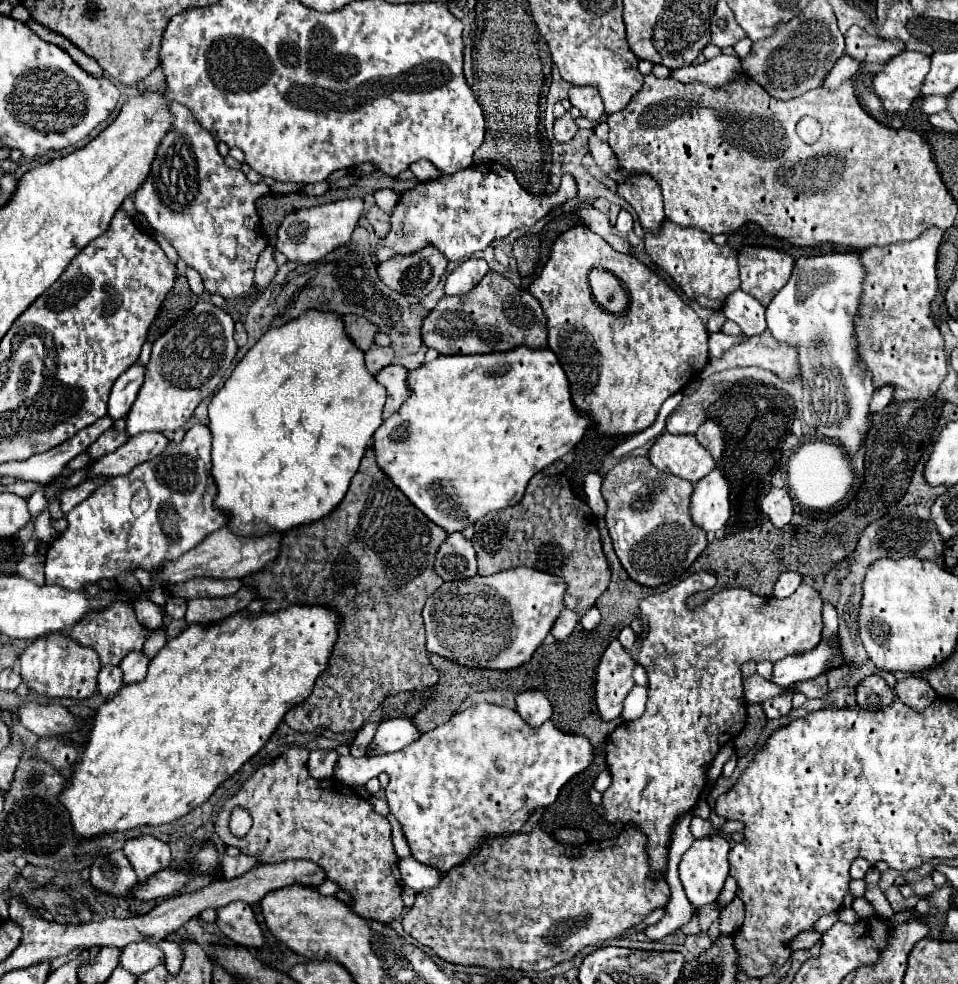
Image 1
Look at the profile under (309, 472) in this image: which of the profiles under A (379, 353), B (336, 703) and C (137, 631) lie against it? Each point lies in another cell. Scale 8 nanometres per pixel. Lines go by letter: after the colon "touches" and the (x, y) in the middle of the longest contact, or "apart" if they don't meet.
A: touches (367, 368)
B: touches (339, 501)
C: apart

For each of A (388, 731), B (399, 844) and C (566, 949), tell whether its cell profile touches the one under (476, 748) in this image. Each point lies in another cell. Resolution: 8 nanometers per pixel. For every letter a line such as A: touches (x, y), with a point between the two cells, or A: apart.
A: touches (396, 750)
B: touches (402, 831)
C: touches (479, 845)

